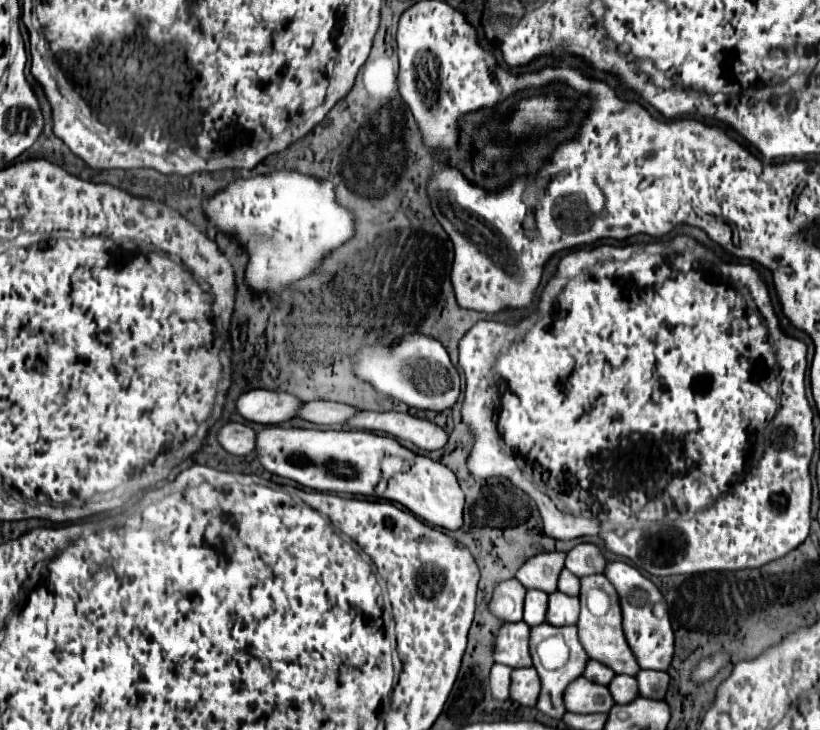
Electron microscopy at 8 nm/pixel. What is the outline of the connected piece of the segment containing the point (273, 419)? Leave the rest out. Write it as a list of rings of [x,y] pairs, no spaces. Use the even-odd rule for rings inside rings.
[[[248,390],[236,398],[236,410],[250,422],[280,424],[296,416],[296,408],[302,402],[286,392],[272,390]]]

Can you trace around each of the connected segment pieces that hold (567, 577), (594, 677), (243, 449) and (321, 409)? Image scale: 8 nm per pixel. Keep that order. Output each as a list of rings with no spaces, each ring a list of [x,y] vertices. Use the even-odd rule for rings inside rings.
[[[564,568],[560,578],[558,578],[558,590],[568,594],[568,596],[578,596],[580,594],[580,580],[578,580],[578,576],[574,576],[572,572],[568,572]]]
[[[588,660],[586,662],[586,670],[584,670],[582,676],[588,678],[590,682],[596,682],[596,684],[604,684],[606,686],[606,684],[610,684],[614,672],[608,666],[604,666],[604,664],[596,662],[596,660]]]
[[[238,422],[224,424],[218,430],[216,440],[226,452],[236,454],[236,456],[246,456],[254,450],[254,430]]]
[[[304,402],[298,408],[298,418],[316,422],[316,424],[344,424],[352,412],[358,412],[356,408],[340,402]]]

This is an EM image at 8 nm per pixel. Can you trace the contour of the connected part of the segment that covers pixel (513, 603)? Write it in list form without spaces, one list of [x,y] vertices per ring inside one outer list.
[[[504,580],[498,582],[492,598],[490,598],[490,612],[504,622],[520,622],[522,620],[522,602],[524,602],[526,588],[516,580]]]

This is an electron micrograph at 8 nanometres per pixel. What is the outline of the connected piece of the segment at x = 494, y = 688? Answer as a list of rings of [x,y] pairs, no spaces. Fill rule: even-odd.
[[[504,664],[492,666],[492,670],[490,670],[490,692],[496,700],[508,700],[510,672],[512,672],[512,668],[508,668]]]

